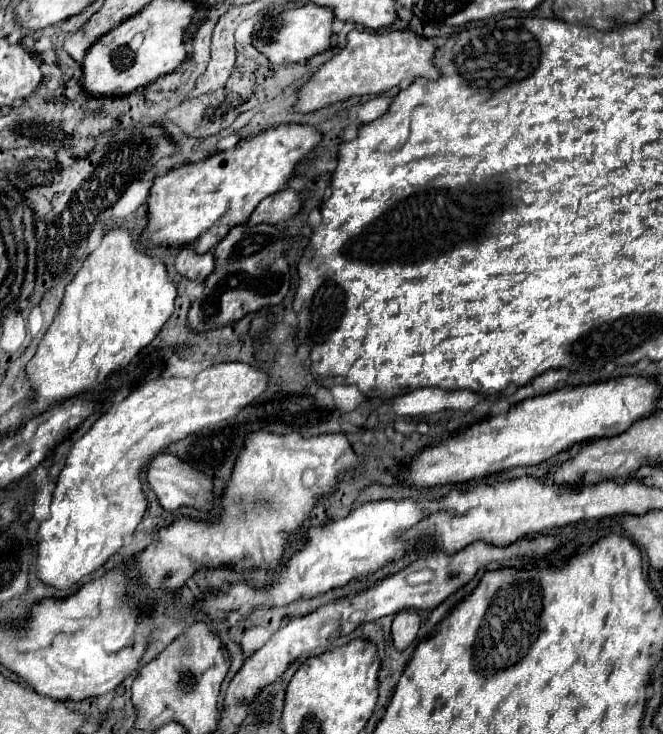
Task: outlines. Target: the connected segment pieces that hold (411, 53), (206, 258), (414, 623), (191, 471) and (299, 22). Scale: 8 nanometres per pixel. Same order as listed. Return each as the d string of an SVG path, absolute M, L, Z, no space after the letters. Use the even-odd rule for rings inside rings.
M411 28L405 30L391 30L385 34L375 32L359 32L351 30L347 34L347 44L341 48L329 62L325 62L313 78L303 84L299 90L299 98L295 104L297 112L315 112L317 108L329 106L339 100L347 100L351 96L365 96L365 94L381 94L399 86L401 80L415 80L415 78L437 78L441 70L433 64L433 56L437 46L425 36L413 32Z
M181 248L177 260L175 260L175 268L181 276L189 278L189 280L197 280L203 282L215 268L215 256L213 252L193 252L191 248Z
M409 610L399 612L393 620L393 640L397 650L407 648L415 640L417 630L419 630L419 614Z
M159 454L149 462L149 472L147 480L153 488L153 492L159 498L159 504L165 510L177 510L179 506L193 506L199 510L209 510L213 508L213 488L207 476L203 476L193 463L173 456L173 454Z
M297 2L271 8L267 10L265 16L261 16L259 24L255 26L253 46L259 46L259 52L265 54L273 64L307 62L311 56L321 54L331 46L331 36L333 36L331 22L333 22L333 12L313 2Z

